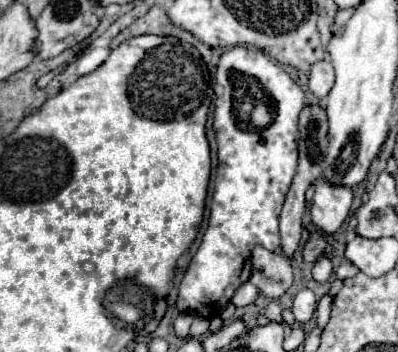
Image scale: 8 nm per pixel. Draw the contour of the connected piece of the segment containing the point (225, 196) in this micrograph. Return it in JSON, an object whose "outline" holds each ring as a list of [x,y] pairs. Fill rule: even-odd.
{"outline":[[[233,47],[225,51],[217,65],[217,101],[215,101],[215,137],[219,147],[219,165],[215,179],[215,195],[211,201],[209,227],[203,235],[201,247],[191,259],[191,265],[179,285],[177,307],[193,311],[201,317],[213,319],[229,303],[239,285],[251,277],[251,249],[263,245],[265,249],[279,249],[279,213],[283,209],[293,173],[297,169],[297,141],[299,141],[299,113],[307,105],[303,89],[289,77],[289,73],[275,61],[265,57],[257,47]],[[257,107],[267,107],[269,125],[255,125],[253,113]]]}

